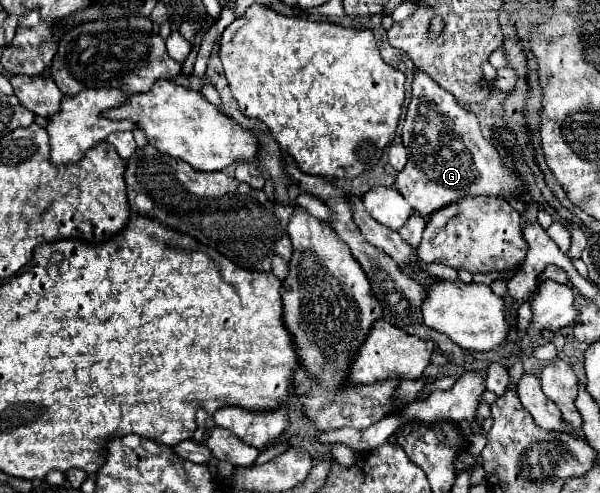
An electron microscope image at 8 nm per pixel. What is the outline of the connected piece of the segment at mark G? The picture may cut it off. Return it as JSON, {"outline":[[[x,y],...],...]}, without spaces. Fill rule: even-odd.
{"outline":[[[420,69],[414,73],[402,145],[408,149],[408,163],[398,173],[394,187],[404,195],[412,209],[424,217],[466,195],[502,197],[504,193],[526,193],[526,187],[504,165],[494,145],[484,139],[476,115],[460,107],[452,93],[442,89]]]}

